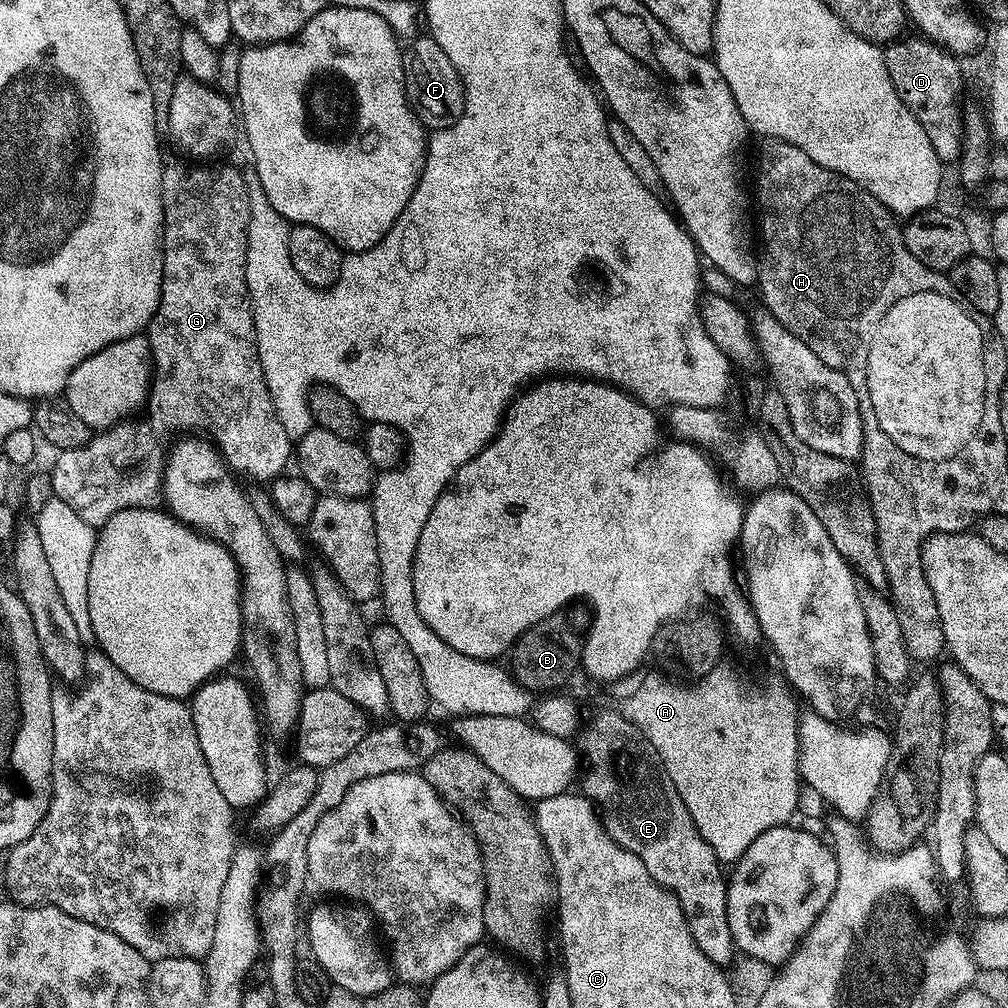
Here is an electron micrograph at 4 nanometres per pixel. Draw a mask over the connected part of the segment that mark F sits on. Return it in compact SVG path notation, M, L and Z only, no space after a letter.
M420 34L407 45L404 58L404 92L408 95L408 104L421 124L428 130L447 130L453 128L464 113L464 84L454 62L446 58L442 46L434 42L431 36Z

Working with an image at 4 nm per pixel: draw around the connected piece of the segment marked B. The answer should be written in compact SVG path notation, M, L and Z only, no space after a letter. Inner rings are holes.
M573 602L530 626L530 630L521 634L510 649L510 671L514 679L533 694L552 694L563 689L560 687L575 674L576 668L578 672L581 667L584 641L592 627L592 617L591 611L583 603Z

